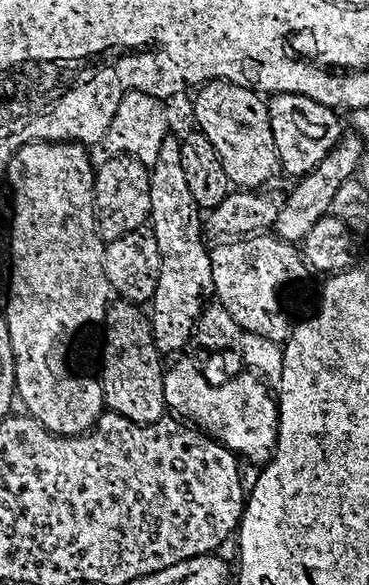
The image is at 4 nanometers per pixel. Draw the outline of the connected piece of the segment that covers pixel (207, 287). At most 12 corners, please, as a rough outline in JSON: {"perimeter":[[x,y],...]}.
{"perimeter":[[179,142],[149,179],[160,263],[148,322],[159,354],[192,341],[214,294]]}

